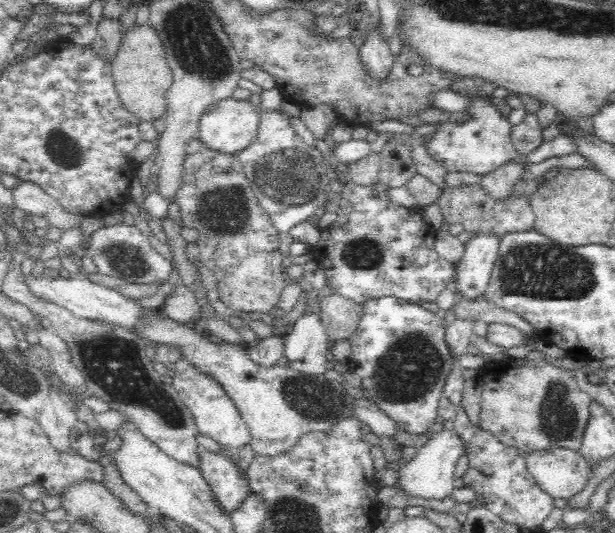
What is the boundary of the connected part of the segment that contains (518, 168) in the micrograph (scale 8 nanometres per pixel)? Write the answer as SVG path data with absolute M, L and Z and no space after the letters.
M523 159L507 160L502 166L481 176L483 188L495 198L502 200L511 194L513 185L524 174Z

